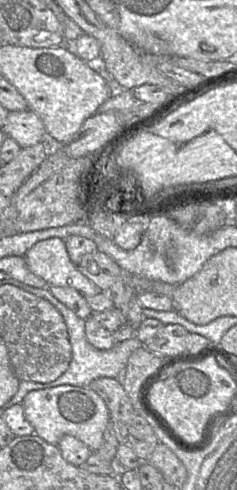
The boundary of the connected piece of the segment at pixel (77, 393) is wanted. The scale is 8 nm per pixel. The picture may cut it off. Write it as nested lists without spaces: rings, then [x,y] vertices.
[[[60,385],[33,390],[26,394],[22,406],[34,433],[47,443],[57,445],[63,436],[69,435],[84,443],[92,452],[101,447],[109,411],[103,399],[89,387]]]

